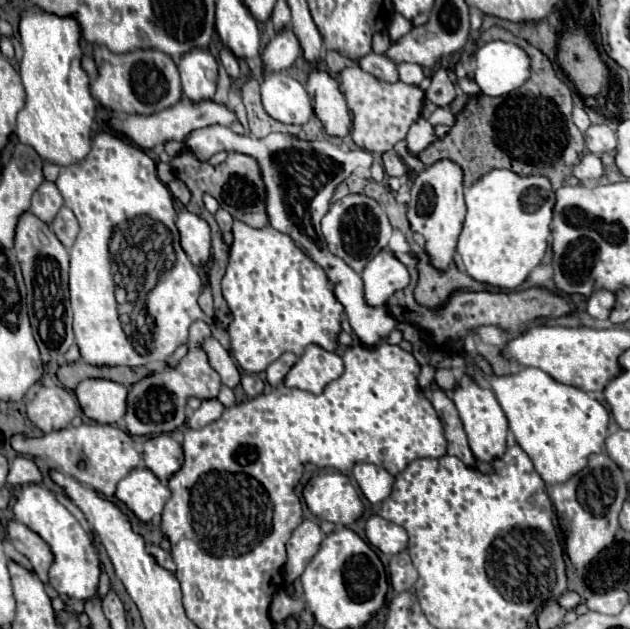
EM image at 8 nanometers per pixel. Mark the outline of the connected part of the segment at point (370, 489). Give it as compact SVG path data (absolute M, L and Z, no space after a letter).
M357 463L353 467L353 477L371 505L383 503L391 495L395 483L395 477L391 473L371 463Z

